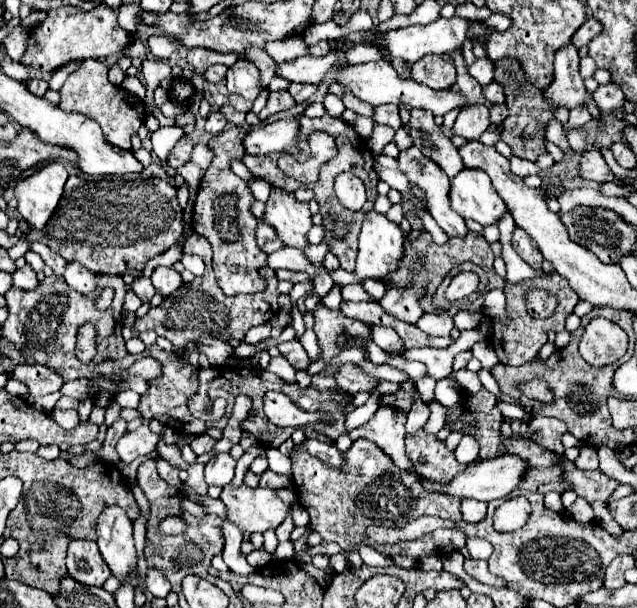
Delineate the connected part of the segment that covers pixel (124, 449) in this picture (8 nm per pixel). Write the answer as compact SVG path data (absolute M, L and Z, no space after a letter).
M142 424L138 430L132 430L132 432L126 430L126 434L116 444L116 452L124 464L130 464L138 456L154 452L158 438L160 438L158 434L150 432L150 428L146 424Z

